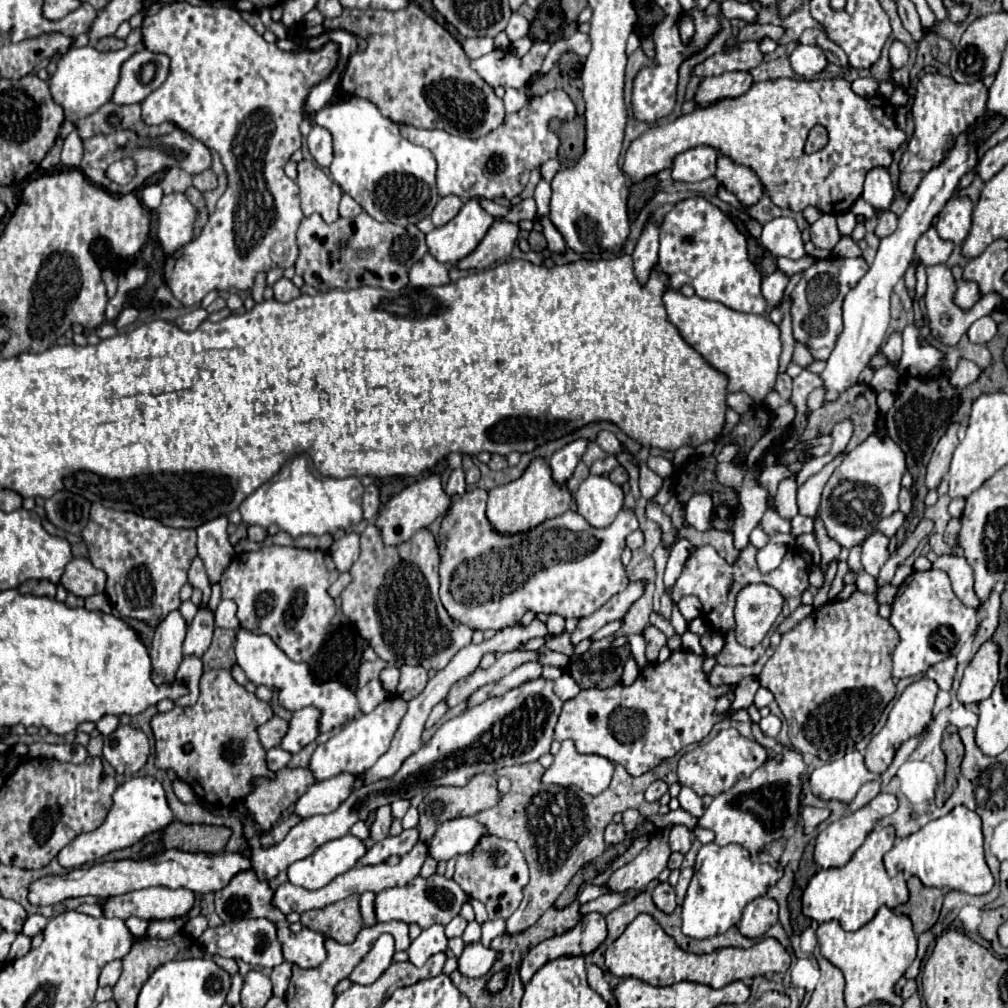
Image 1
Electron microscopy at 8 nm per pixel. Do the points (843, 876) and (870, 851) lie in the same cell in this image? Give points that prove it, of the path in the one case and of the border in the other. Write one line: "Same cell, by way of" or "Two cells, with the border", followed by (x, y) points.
Same cell, by way of (855, 861)

